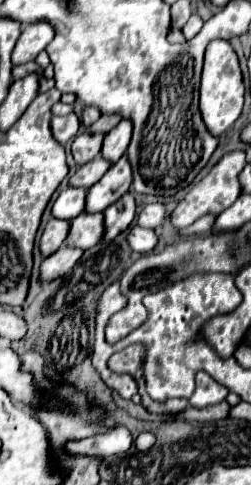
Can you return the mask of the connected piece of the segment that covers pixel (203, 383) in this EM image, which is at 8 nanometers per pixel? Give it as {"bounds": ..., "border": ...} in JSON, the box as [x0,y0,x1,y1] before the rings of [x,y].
{"bounds":[189,373,229,407],"border":[[[197,373],[197,387],[189,403],[193,407],[205,407],[205,405],[215,405],[225,401],[229,395],[229,389],[219,385],[215,379],[211,379],[207,373]]]}

